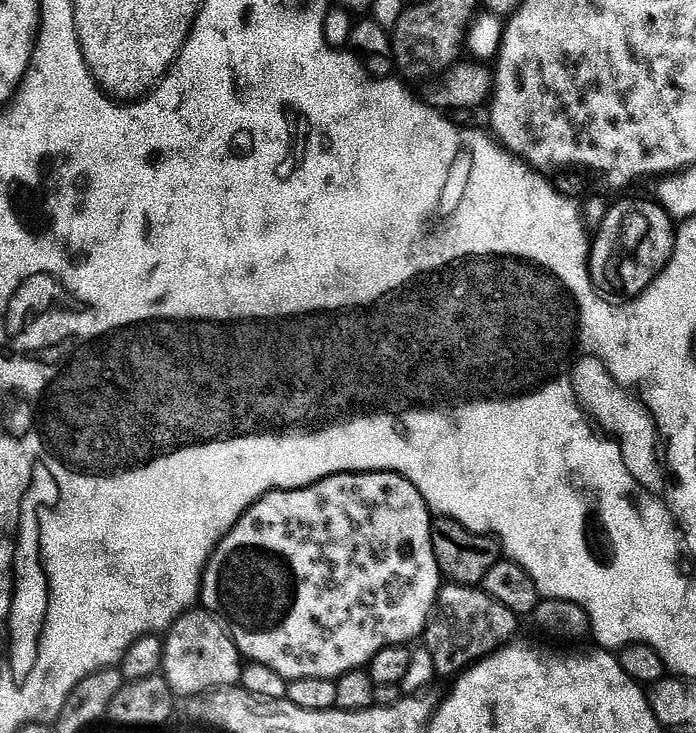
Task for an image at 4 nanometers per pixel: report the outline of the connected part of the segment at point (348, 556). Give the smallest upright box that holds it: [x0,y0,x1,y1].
[199,472,442,681]

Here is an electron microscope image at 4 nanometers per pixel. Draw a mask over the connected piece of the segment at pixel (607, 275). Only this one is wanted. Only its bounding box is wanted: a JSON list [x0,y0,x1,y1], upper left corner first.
[588,198,676,298]

